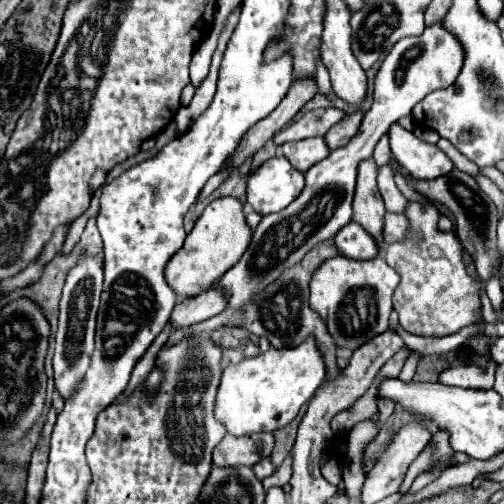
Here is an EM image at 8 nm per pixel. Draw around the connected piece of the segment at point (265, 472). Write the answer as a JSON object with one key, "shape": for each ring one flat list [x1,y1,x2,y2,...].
{"shape":[[262,459,262,461,256,463,252,469,254,469,254,475,256,475,260,481,262,481,264,477,268,477,268,475,274,473,274,465,270,463,270,459]]}

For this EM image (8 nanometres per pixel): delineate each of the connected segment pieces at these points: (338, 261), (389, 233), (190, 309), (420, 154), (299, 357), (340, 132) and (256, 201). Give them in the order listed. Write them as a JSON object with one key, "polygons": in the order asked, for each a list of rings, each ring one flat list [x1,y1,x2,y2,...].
{"polygons":[[[336,255,324,263,326,265,320,265,310,281,310,307,322,317,338,347,356,351,360,345,388,329,392,293,400,277,380,255,368,261,352,261]],[[388,213,384,219,384,239,386,243,396,243,396,241,404,241,404,237,410,231,410,221,404,215,396,215,396,213]],[[210,289,210,291,204,291,196,297,180,301,176,305,176,309,172,311,168,323,174,329,182,329,182,327,190,327,194,323,200,323,204,319,210,319,222,311,224,311,224,297,220,299,220,293,216,293,216,289]],[[392,123,386,135,390,139,392,155,416,179,434,179,442,173,450,173,454,167,452,161,436,145,418,139,400,123]],[[312,339,304,341,300,347,294,349,268,349,266,353,260,353,250,359,242,359,240,363,230,363,224,373,222,381,218,387,216,395,216,405,214,405,214,417,226,427,230,435,242,437,242,435,252,435,252,433,272,433,284,425,288,425,300,411,300,407,310,401,314,391,324,383,324,361,316,349,316,343]],[[354,113,354,115,346,115,340,123,336,123,336,125,326,133,326,137,324,137,328,149,334,151,334,149,344,147,344,145,356,135,356,131,358,131,358,127,360,127,360,121,362,121,362,113]],[[272,157,248,177,248,205,260,213,276,213,286,209,302,191,304,173,294,169,286,157]]]}

